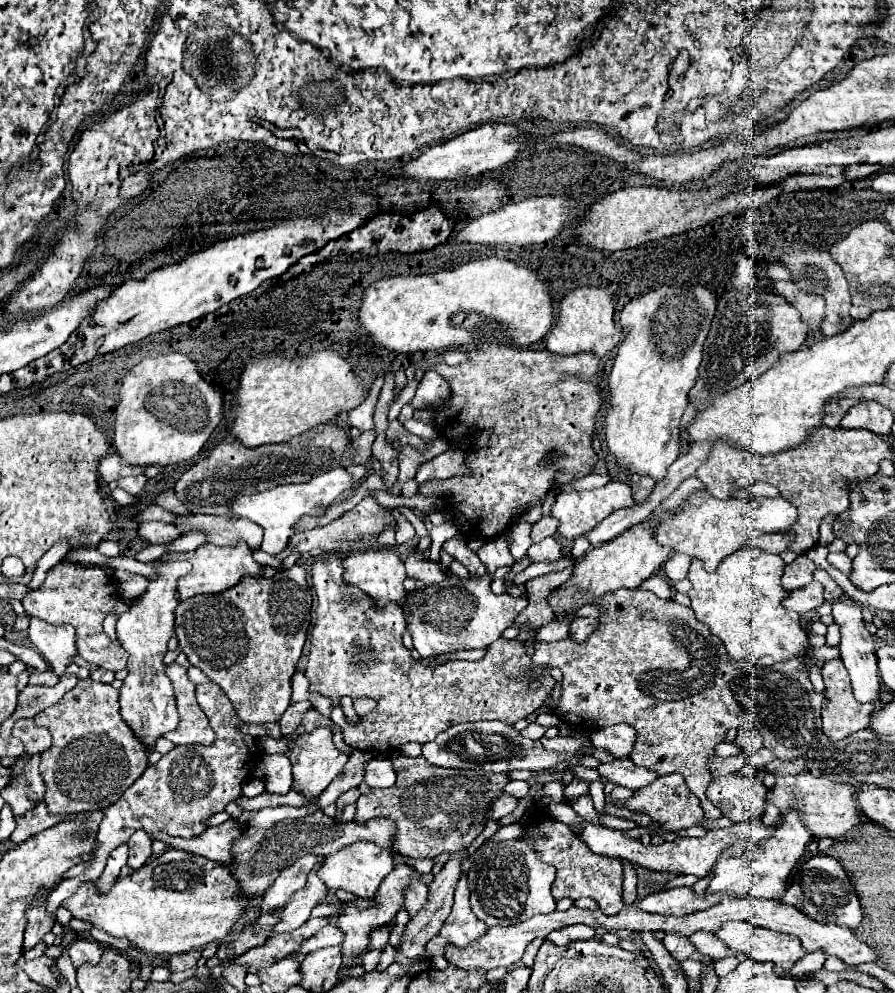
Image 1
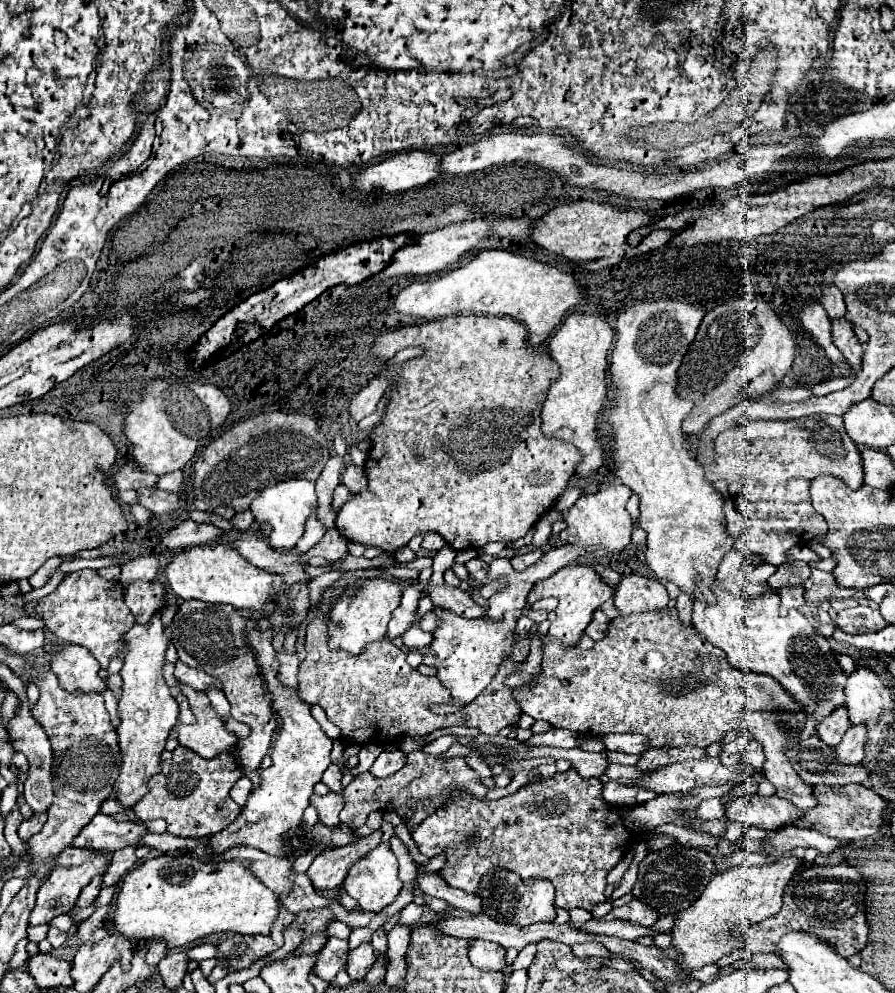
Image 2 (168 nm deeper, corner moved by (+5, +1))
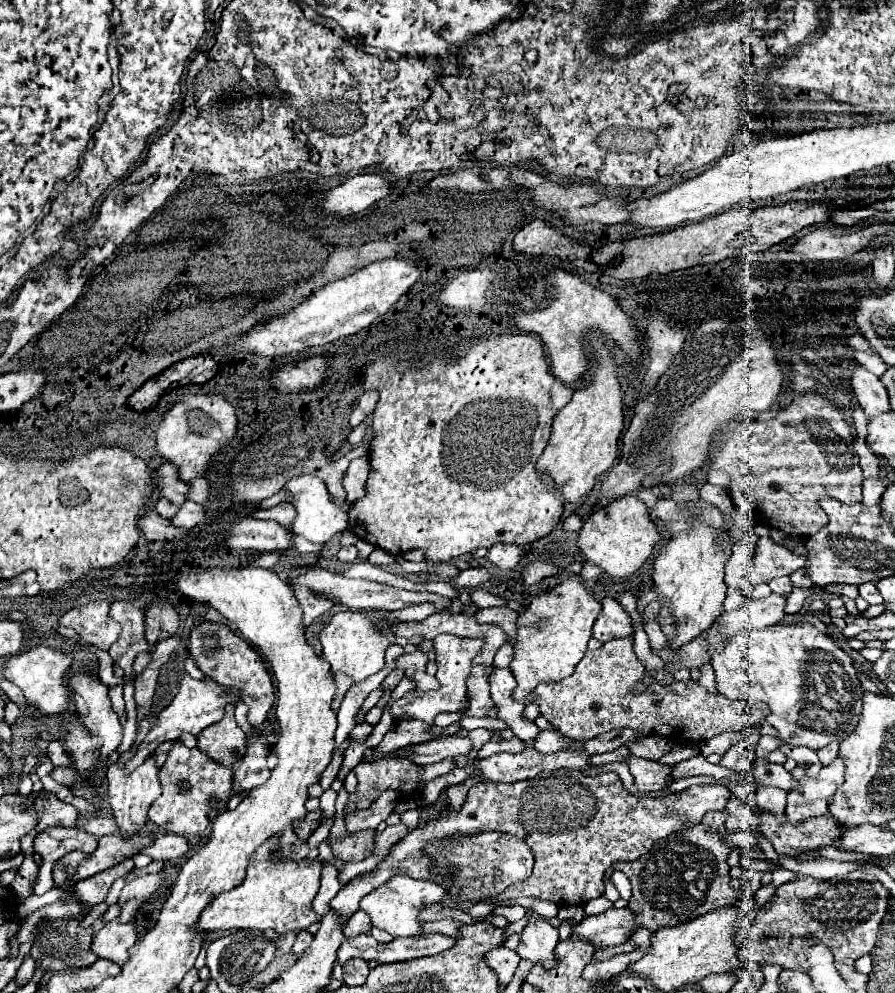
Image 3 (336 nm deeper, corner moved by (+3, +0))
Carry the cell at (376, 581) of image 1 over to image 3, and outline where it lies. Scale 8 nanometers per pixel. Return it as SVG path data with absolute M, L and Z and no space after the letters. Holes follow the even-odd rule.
M341 611L333 615L329 625L321 631L319 641L323 645L323 655L331 663L333 673L345 673L353 677L355 683L367 679L369 675L377 673L385 665L385 649L391 645L391 639L383 629L377 625L373 613L359 613L359 611Z

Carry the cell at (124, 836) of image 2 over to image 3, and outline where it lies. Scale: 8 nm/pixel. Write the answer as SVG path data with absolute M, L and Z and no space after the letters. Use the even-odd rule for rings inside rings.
M153 833L153 843L141 851L151 859L177 859L189 851L189 845L187 839L181 835Z

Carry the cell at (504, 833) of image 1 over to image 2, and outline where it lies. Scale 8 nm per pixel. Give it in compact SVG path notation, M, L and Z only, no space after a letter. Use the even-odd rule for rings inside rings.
M471 940L471 948L469 948L469 960L475 968L481 970L495 970L501 972L507 968L505 962L505 948L495 944L495 942L487 942L487 940Z

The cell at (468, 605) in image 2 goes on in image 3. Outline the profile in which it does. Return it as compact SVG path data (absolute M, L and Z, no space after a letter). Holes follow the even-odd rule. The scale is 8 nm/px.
M487 607L487 609L477 609L473 615L479 623L497 623L503 629L507 629L509 641L515 641L515 621L517 621L517 611L511 611L507 607Z

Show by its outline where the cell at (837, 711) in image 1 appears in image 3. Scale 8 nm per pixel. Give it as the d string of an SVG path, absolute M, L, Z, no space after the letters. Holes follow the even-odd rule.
M833 741L833 743L829 743L827 747L819 749L819 751L817 751L817 755L819 755L821 763L823 763L823 765L827 765L829 761L833 761L833 759L837 757L837 751L839 751L839 741Z

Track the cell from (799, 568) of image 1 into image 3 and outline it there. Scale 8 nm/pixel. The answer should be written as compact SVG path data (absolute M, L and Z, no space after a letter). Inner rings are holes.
M785 575L785 577L777 577L777 579L769 581L769 587L771 587L773 593L781 593L781 595L789 595L791 589L793 589L789 575Z

